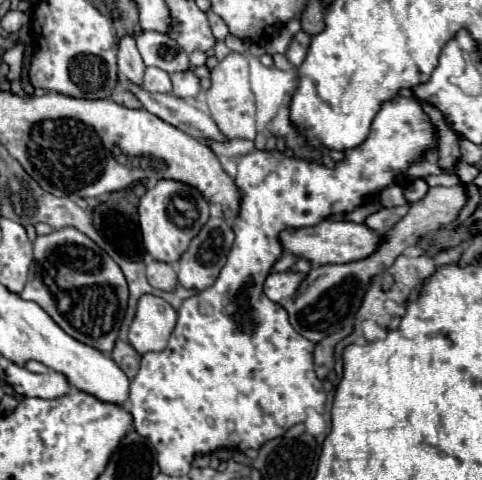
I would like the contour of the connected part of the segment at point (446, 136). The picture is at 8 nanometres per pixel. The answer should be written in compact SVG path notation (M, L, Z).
M423 103L423 109L425 113L429 115L431 123L437 127L439 131L439 155L437 155L437 165L443 169L443 171L449 171L453 167L453 163L459 159L459 141L457 141L457 135L447 127L443 115L439 109L435 109L433 105L429 103Z

